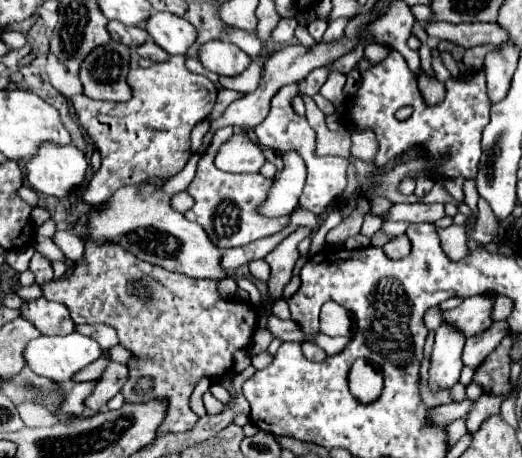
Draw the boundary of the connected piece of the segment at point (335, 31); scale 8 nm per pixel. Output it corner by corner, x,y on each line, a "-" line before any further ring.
346,17
330,21
330,23
328,23
328,29
326,29
324,37
322,37
322,41
326,41
326,43
328,43
328,41
330,41
330,43
336,43
336,39
338,39
338,37
344,33
346,23
348,23
348,19
346,19

